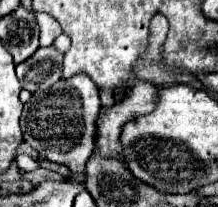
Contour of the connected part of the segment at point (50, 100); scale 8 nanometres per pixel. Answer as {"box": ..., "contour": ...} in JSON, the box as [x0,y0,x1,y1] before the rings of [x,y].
{"box":[22,75,100,183],"contour":[[[74,75],[60,79],[50,89],[34,93],[22,111],[24,141],[30,143],[38,153],[42,151],[48,161],[66,165],[70,169],[70,181],[78,183],[84,173],[86,161],[94,151],[94,127],[100,111],[100,95],[96,83],[88,75]]]}

